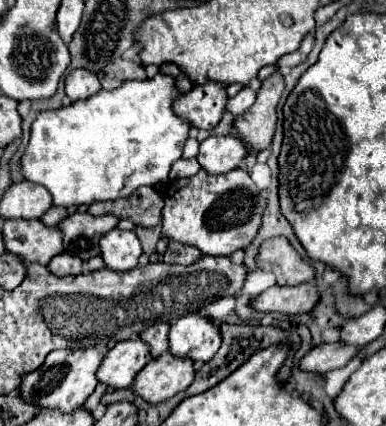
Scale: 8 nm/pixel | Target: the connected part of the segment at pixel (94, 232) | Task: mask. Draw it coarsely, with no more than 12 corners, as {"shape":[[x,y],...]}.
{"shape":[[75,212],[57,228],[63,248],[83,262],[99,254],[99,238],[115,216]]}

